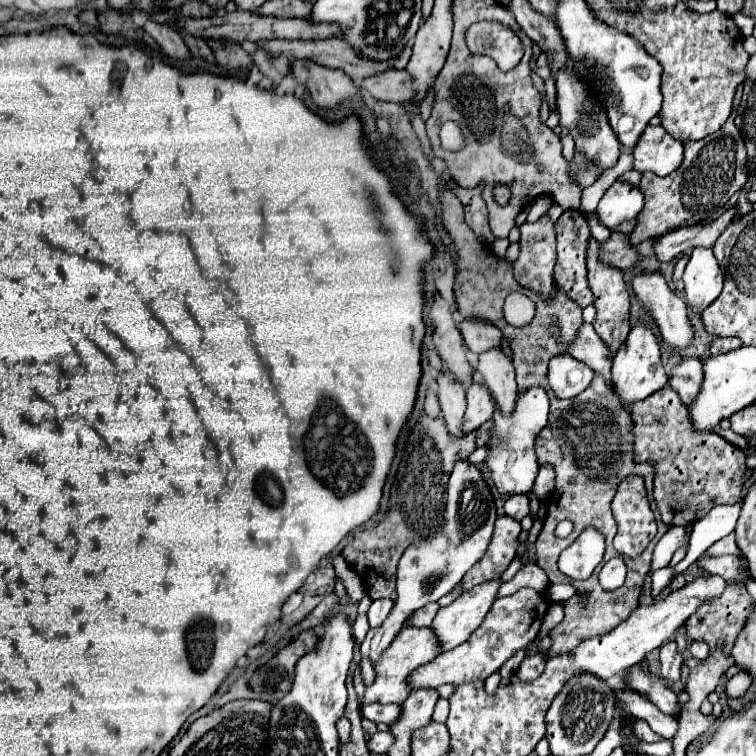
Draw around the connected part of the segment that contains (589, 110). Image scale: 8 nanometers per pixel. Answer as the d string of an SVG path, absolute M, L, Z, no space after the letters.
M564 67L556 73L556 111L560 115L560 127L568 129L568 135L576 143L576 151L580 151L586 159L596 161L602 171L616 165L620 157L620 141L608 123L604 107L594 109L594 101L586 91L586 83L578 77L574 69Z

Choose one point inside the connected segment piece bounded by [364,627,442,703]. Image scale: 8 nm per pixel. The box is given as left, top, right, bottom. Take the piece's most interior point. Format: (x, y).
(415, 646)

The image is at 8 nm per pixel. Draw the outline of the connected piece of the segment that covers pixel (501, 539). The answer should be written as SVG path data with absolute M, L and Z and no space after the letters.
M508 515L496 519L494 535L492 535L486 555L462 577L462 587L466 591L484 581L498 579L506 571L506 567L518 553L520 531L522 531L522 527L516 519L510 519Z

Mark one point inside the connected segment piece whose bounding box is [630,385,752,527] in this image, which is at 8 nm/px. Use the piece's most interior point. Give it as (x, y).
(694, 471)

